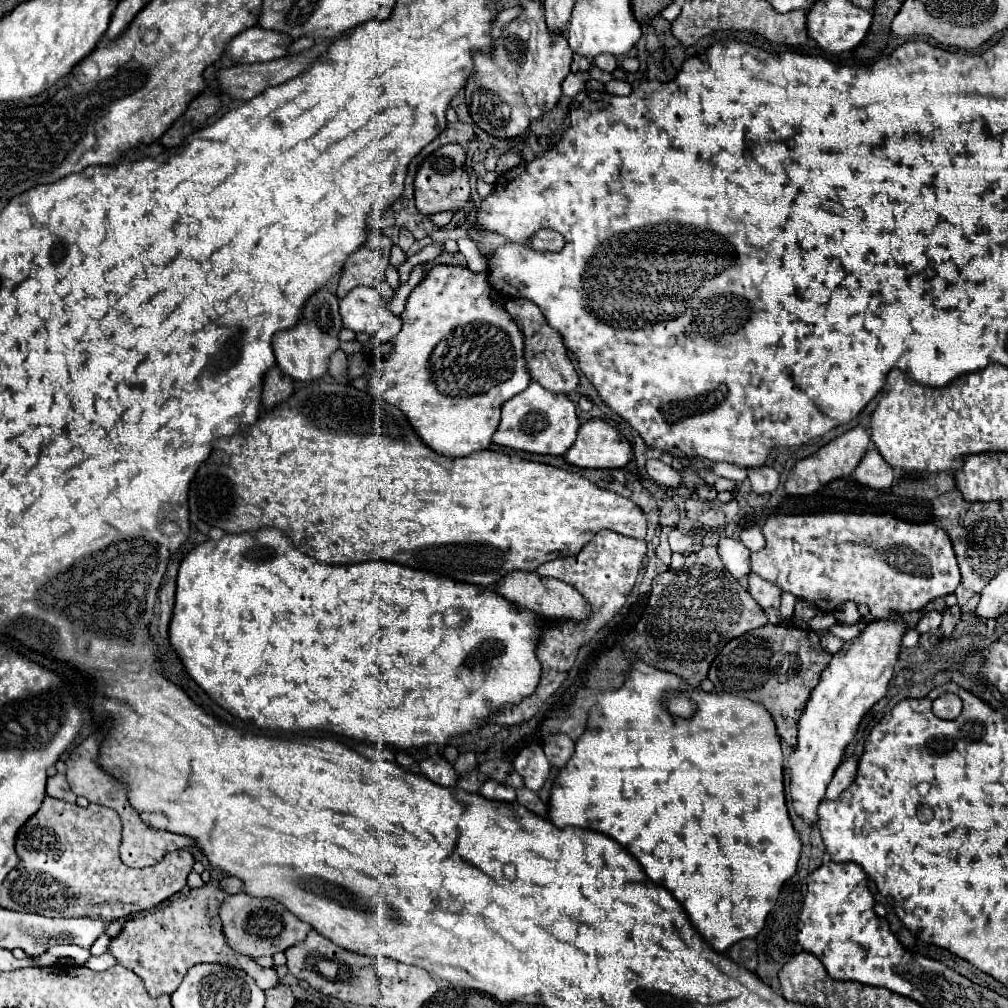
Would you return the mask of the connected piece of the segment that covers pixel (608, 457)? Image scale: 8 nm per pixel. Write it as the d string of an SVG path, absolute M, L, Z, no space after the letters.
M591 418L579 428L575 444L565 454L569 464L581 468L621 468L631 458L631 442L599 418Z

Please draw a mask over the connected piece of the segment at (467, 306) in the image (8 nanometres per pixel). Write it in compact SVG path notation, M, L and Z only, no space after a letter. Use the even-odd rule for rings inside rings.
M451 264L433 266L407 298L403 328L391 340L393 352L383 360L377 372L374 364L366 371L371 376L369 384L373 384L373 394L403 410L423 442L431 444L441 456L463 458L489 448L501 422L501 406L523 392L531 382L523 354L523 334L505 308L495 306L489 294L491 284L487 272L473 272L467 266Z

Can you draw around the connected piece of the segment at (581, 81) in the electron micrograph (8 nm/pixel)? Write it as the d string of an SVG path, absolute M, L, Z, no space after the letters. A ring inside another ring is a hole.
M583 72L583 74L569 74L567 80L563 82L563 94L573 98L577 96L583 88L585 88L585 82L589 80L589 72Z

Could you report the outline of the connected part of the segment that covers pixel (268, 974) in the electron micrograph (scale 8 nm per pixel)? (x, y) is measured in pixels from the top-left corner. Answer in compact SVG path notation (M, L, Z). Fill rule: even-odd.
M209 880L199 888L189 888L177 898L169 898L153 910L133 914L117 938L111 940L109 952L117 958L117 964L135 972L151 996L173 994L183 982L187 970L195 964L223 964L239 968L255 978L261 990L277 986L277 974L273 968L259 966L251 956L235 952L223 936L219 908L229 894L221 888L219 880Z

